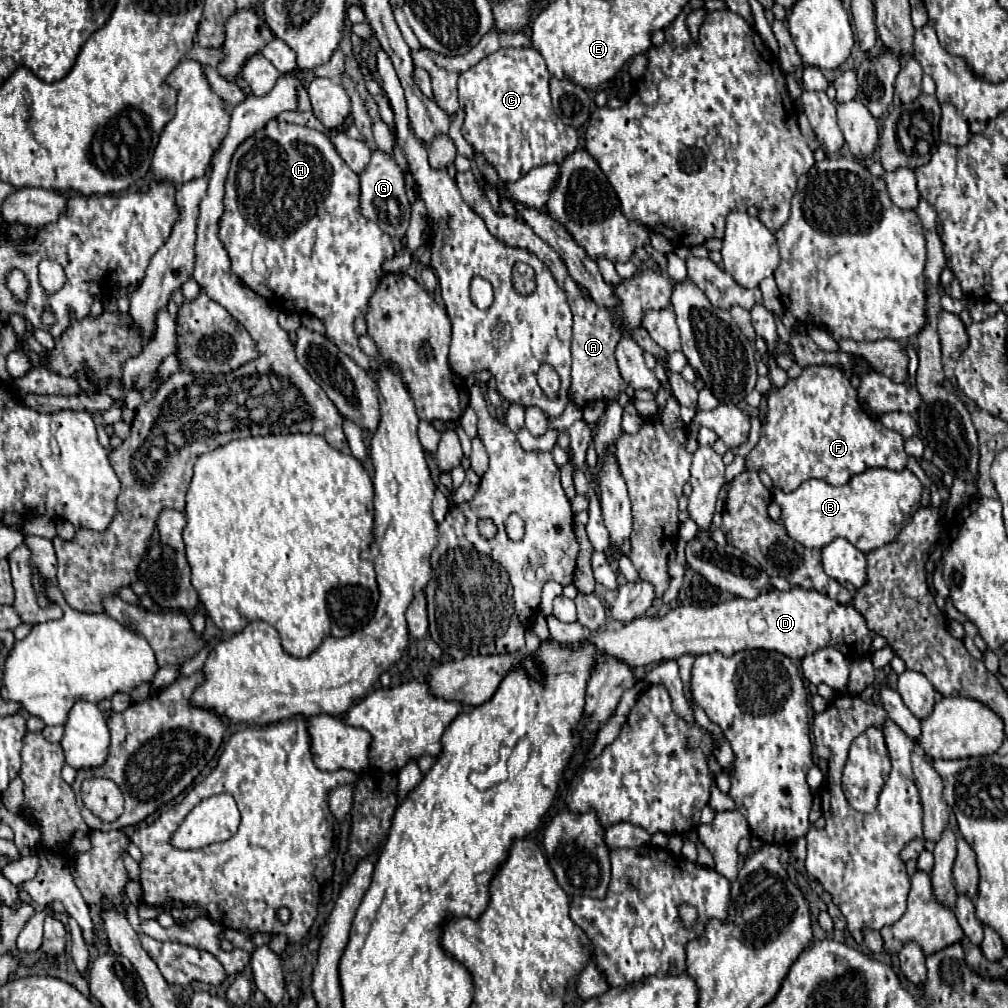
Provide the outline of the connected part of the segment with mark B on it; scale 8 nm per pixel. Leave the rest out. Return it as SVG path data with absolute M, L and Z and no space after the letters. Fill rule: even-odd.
M869 468L843 486L807 480L793 492L775 492L775 502L783 510L781 520L787 534L805 548L823 548L835 536L843 536L861 552L869 552L895 540L907 524L907 518L919 510L921 492L923 486L911 470L895 472L887 468Z

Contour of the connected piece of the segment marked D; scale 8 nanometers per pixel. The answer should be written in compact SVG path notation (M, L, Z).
M795 586L789 592L773 588L771 592L759 594L755 600L735 598L709 608L679 606L671 608L663 618L641 616L617 630L599 630L581 644L593 644L597 648L597 660L611 654L611 658L623 658L627 666L637 668L679 658L683 654L699 656L721 652L733 656L735 652L753 648L777 650L791 660L801 660L807 652L813 654L819 648L833 646L847 660L857 660L869 656L871 640L873 632L851 604L843 606L825 594Z

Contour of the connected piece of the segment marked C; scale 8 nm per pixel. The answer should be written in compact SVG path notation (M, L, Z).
M501 48L459 76L459 104L465 108L461 132L475 150L485 154L505 182L517 182L531 168L563 162L571 150L579 148L579 132L573 126L565 126L551 106L549 78L543 56L535 48Z

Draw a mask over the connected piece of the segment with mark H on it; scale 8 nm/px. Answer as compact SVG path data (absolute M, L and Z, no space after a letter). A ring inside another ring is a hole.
M271 120L235 150L229 180L225 182L221 242L229 252L233 272L251 290L269 300L279 312L317 316L327 330L327 338L371 374L373 360L359 348L353 322L367 314L369 298L383 276L383 262L393 258L395 252L391 238L375 222L363 218L359 210L359 176L343 162L327 134Z

